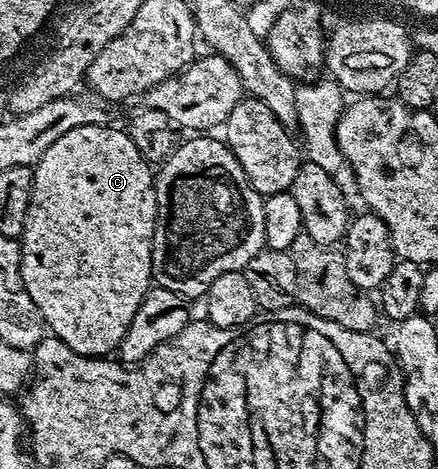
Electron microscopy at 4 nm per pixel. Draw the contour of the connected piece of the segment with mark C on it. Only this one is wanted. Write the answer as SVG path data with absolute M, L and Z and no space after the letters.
M92 124L79 126L75 130L67 130L59 142L55 142L43 158L33 168L33 193L29 203L29 213L25 219L25 231L21 233L21 277L25 283L27 294L31 294L31 302L45 319L46 329L52 335L58 336L71 350L81 356L90 358L105 358L116 353L121 347L121 340L131 326L131 318L139 310L143 298L148 294L153 279L153 231L157 225L157 190L155 187L155 172L148 160L139 154L135 142L131 142L128 131L121 132L114 126Z

